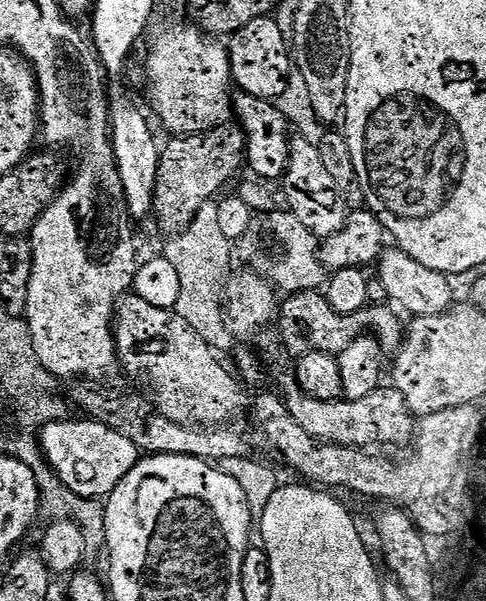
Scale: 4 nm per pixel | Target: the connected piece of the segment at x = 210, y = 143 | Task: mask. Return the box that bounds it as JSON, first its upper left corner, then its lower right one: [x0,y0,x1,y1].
[152,122,247,238]

